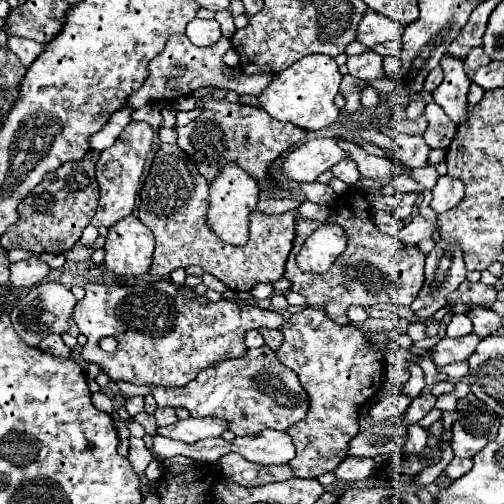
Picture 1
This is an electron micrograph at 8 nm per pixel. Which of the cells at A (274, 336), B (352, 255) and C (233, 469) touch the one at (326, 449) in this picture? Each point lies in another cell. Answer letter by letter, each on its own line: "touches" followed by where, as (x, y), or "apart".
A: touches (283, 339)
B: touches (326, 315)
C: touches (290, 470)

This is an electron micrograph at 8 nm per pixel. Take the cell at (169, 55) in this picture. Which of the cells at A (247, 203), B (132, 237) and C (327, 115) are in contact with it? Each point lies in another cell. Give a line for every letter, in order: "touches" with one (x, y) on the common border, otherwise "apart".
A: apart
B: apart
C: touches (267, 86)

